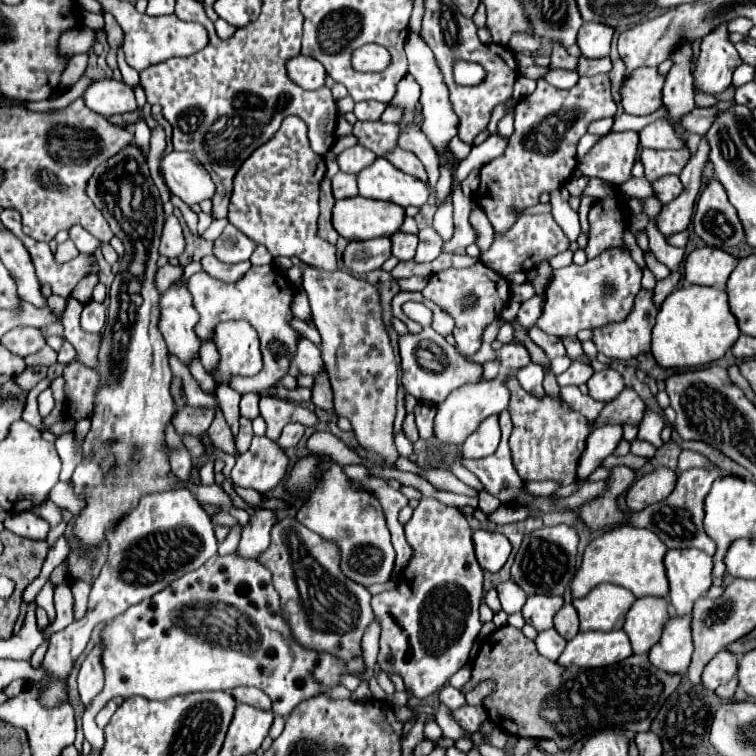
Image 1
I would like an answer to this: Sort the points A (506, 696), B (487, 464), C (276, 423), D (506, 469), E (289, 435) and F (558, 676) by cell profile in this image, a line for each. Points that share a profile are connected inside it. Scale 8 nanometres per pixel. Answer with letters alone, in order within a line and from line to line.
A F
B D
C
E

